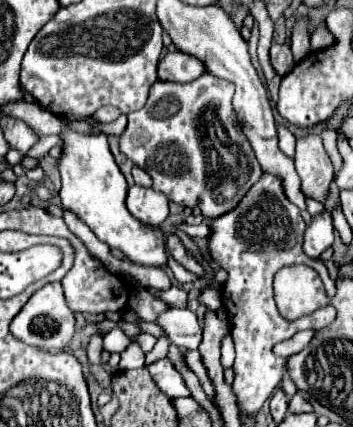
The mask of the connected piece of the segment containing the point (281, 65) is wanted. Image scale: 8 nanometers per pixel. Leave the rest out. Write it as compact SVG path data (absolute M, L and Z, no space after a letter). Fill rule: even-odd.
M272 44L270 46L270 62L278 76L286 76L292 70L292 52L288 44Z

